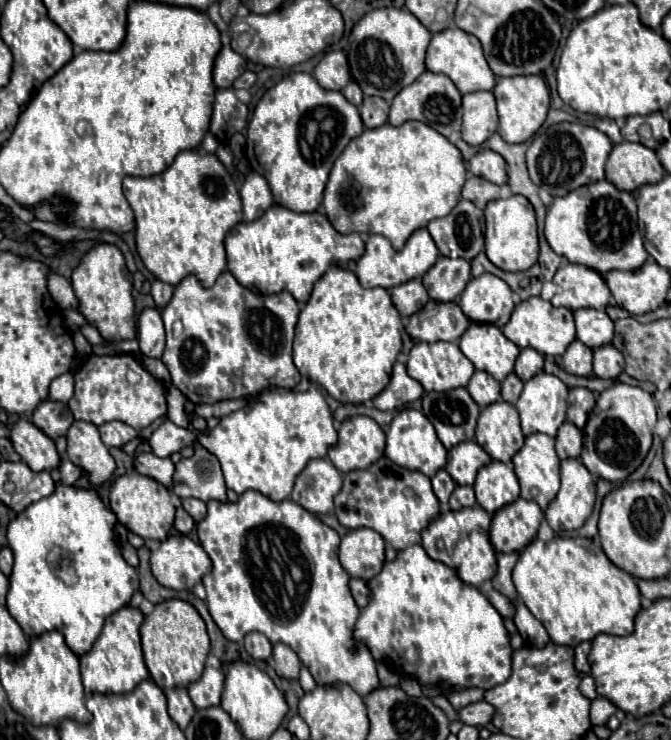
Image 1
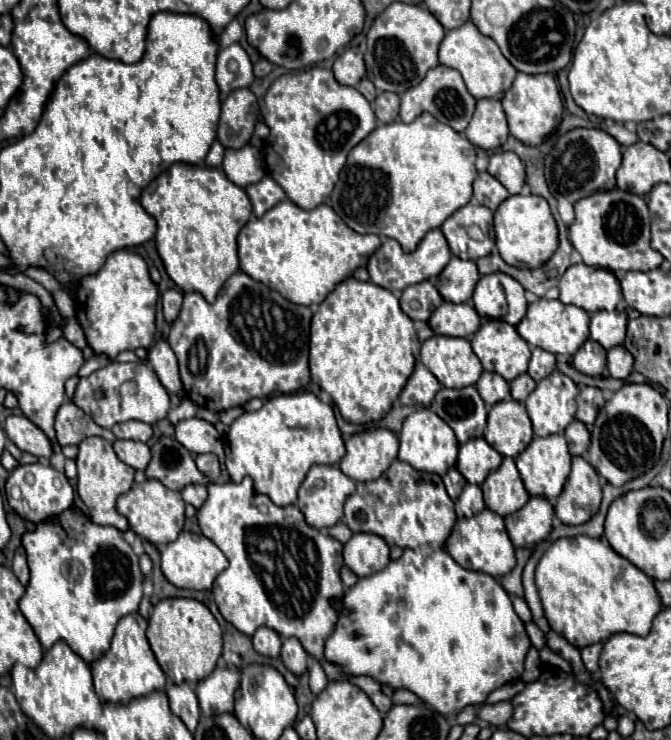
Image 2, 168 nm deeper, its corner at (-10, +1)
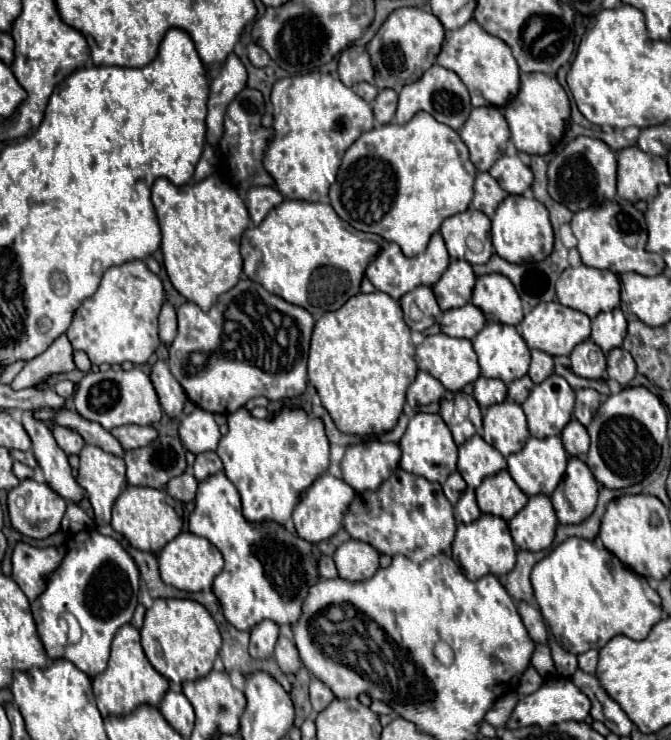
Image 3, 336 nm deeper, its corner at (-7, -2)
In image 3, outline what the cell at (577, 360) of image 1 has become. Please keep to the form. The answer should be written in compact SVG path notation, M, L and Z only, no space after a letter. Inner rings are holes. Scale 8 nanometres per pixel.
M585 340L573 350L571 362L571 370L581 378L605 376L605 354L593 340Z

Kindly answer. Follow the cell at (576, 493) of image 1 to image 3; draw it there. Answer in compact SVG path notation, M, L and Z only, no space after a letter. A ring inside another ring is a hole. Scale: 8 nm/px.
M569 458L563 482L555 488L551 502L559 522L579 524L591 516L597 504L597 480L581 458Z

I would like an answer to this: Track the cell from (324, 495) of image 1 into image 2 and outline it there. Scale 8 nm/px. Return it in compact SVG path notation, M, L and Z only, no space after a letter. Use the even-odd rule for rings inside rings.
M314 465L308 471L304 483L300 485L300 491L298 491L298 509L304 513L308 525L312 525L316 529L332 527L342 517L342 513L344 513L344 501L346 501L348 495L354 493L354 489L356 489L356 481L350 479L348 475L344 475L338 465ZM316 477L322 477L326 481L326 487L316 489L314 487L314 479Z

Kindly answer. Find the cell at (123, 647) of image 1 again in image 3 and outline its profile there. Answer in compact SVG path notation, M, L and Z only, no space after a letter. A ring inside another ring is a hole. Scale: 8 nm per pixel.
M125 624L123 628L119 628L119 632L113 638L107 670L93 678L93 692L97 698L99 712L103 716L107 716L107 714L125 716L141 704L157 708L167 690L169 690L167 678L163 674L155 672L155 668L149 664L143 648L139 644L139 630L135 630L131 624Z

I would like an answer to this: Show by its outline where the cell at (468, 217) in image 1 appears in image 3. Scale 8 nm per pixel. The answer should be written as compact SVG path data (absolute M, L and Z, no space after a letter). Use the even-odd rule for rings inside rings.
M475 208L447 218L441 224L441 236L451 258L465 260L472 266L487 263L494 254L491 220Z

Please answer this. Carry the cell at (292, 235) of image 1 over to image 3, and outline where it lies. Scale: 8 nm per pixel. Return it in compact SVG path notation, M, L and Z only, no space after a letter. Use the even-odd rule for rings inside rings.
M285 200L275 206L259 226L249 226L241 238L241 256L243 272L267 288L271 294L305 308L313 318L319 318L327 312L339 310L351 296L361 292L361 280L365 268L379 254L383 240L373 234L359 232L351 228L345 220L339 220L331 204L323 202L305 202L305 200Z

